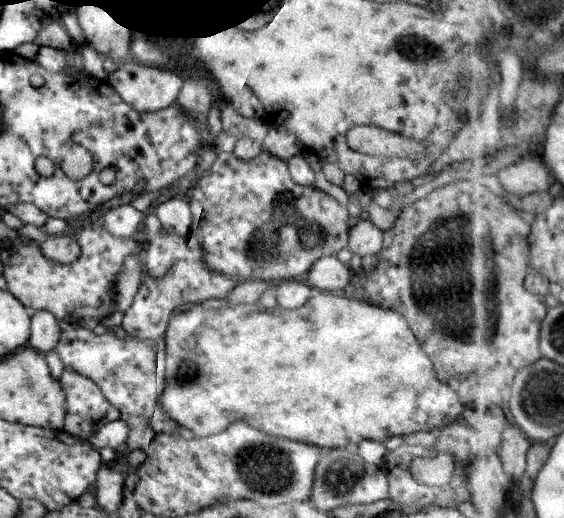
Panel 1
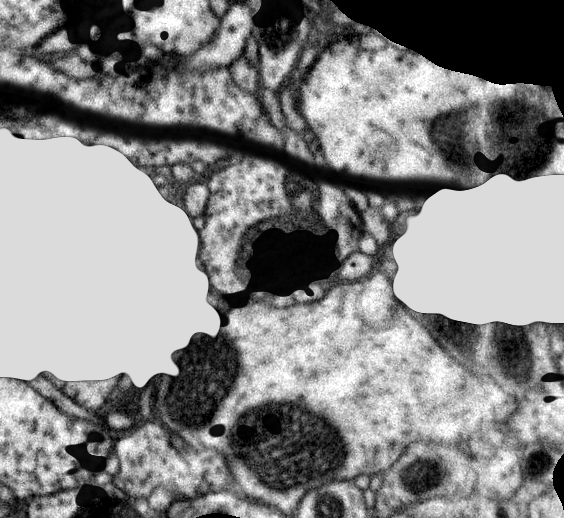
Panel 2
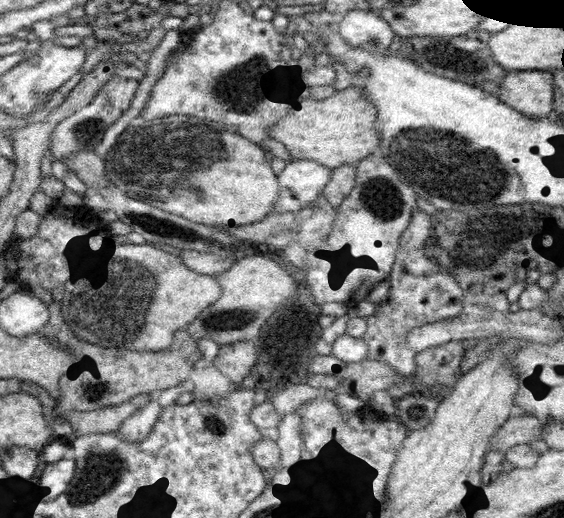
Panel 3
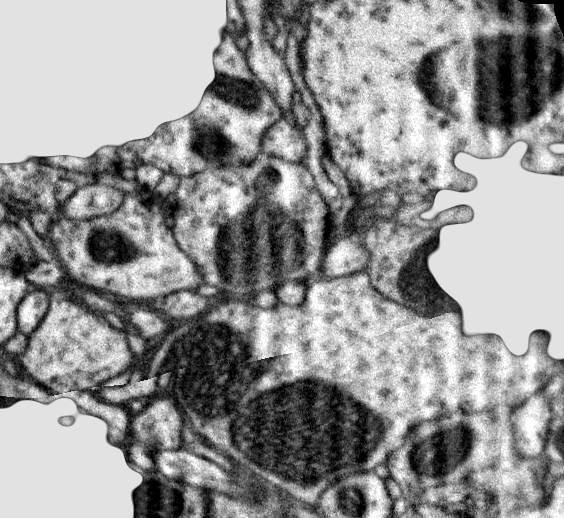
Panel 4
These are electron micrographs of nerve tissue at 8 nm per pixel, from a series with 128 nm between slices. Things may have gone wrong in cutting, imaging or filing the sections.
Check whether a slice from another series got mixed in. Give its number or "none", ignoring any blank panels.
3

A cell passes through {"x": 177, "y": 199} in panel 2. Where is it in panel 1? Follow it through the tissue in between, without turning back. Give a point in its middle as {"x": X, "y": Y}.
{"x": 86, "y": 289}

